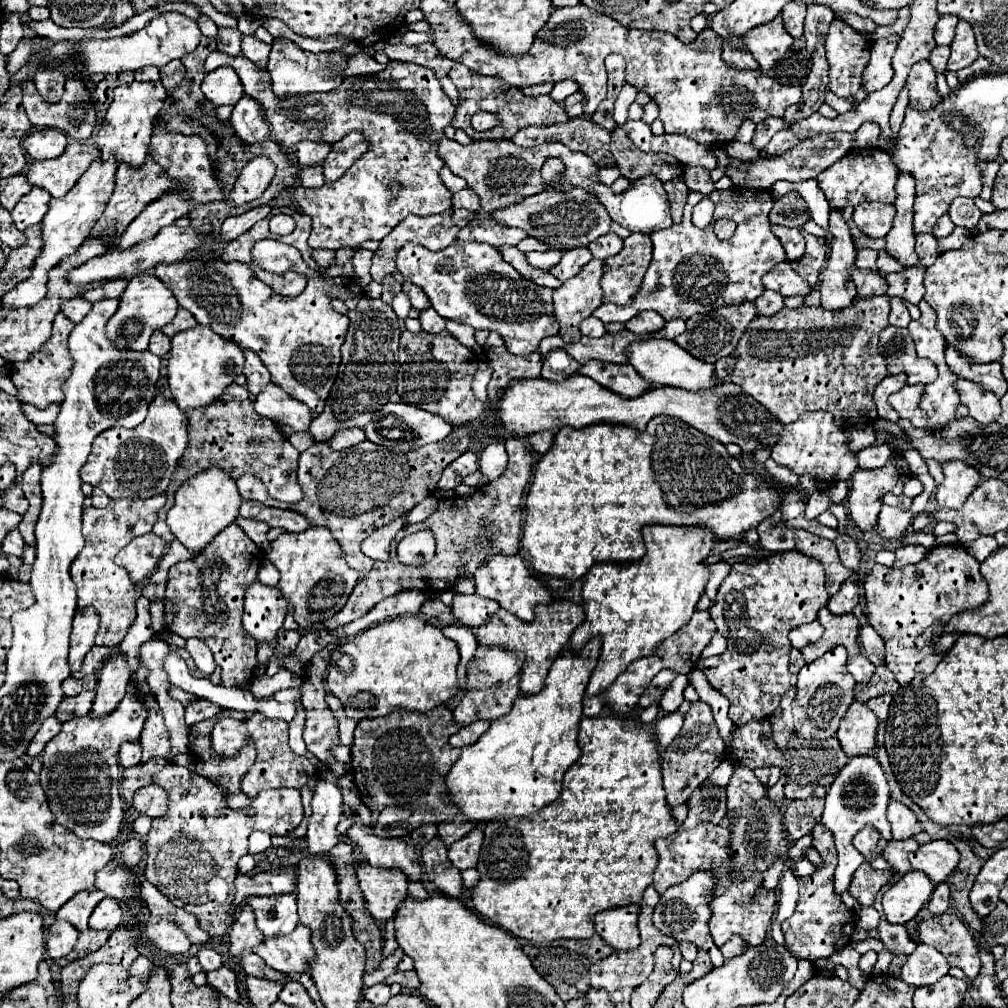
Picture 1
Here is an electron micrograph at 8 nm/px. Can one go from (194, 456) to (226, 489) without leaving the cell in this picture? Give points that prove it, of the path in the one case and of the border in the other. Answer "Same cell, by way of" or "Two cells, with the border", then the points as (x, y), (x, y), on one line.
Two cells, with the border (169, 509), (174, 505), (174, 496), (179, 487), (186, 483), (187, 479), (202, 473), (204, 470), (219, 466), (236, 480)

